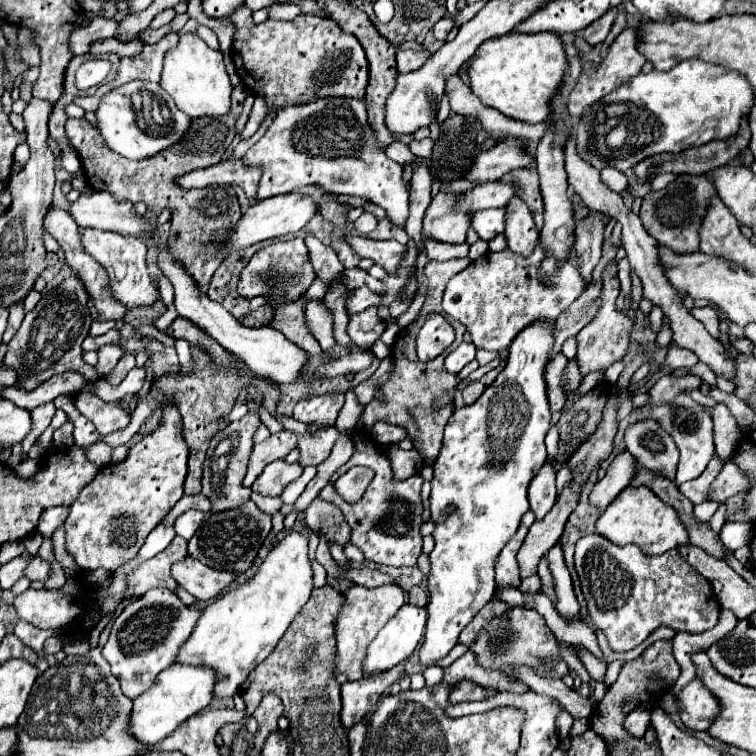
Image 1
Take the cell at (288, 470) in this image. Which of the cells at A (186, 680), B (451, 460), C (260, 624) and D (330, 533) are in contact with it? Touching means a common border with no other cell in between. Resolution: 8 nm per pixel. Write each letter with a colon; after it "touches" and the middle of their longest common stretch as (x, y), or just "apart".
A: apart
B: apart
C: apart
D: apart

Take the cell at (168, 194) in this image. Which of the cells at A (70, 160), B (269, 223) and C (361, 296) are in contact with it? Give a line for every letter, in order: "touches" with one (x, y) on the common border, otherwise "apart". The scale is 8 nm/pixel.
A: touches (80, 160)
B: touches (231, 235)
C: apart

